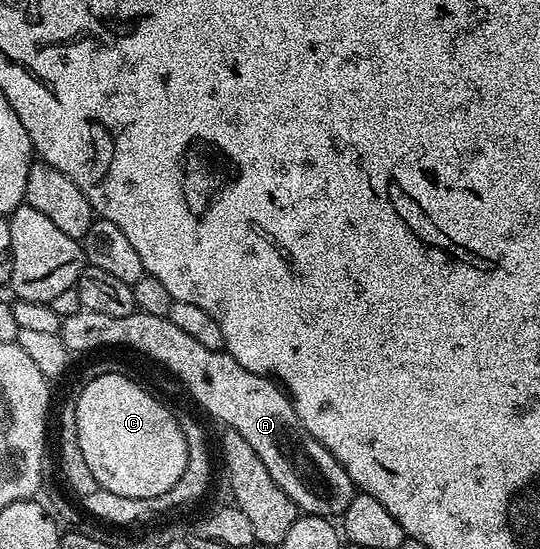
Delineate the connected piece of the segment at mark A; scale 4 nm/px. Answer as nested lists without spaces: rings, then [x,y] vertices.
[[[82,309],[61,321],[59,335],[73,355],[104,350],[107,346],[125,346],[165,366],[210,417],[225,422],[225,427],[238,432],[258,452],[258,460],[266,464],[266,472],[274,476],[274,484],[294,500],[297,511],[336,520],[350,508],[350,500],[358,493],[356,486],[340,461],[306,432],[287,393],[273,379],[242,368],[223,349],[211,350],[206,343],[199,342],[197,335],[188,335],[163,313],[135,312],[113,317]]]

